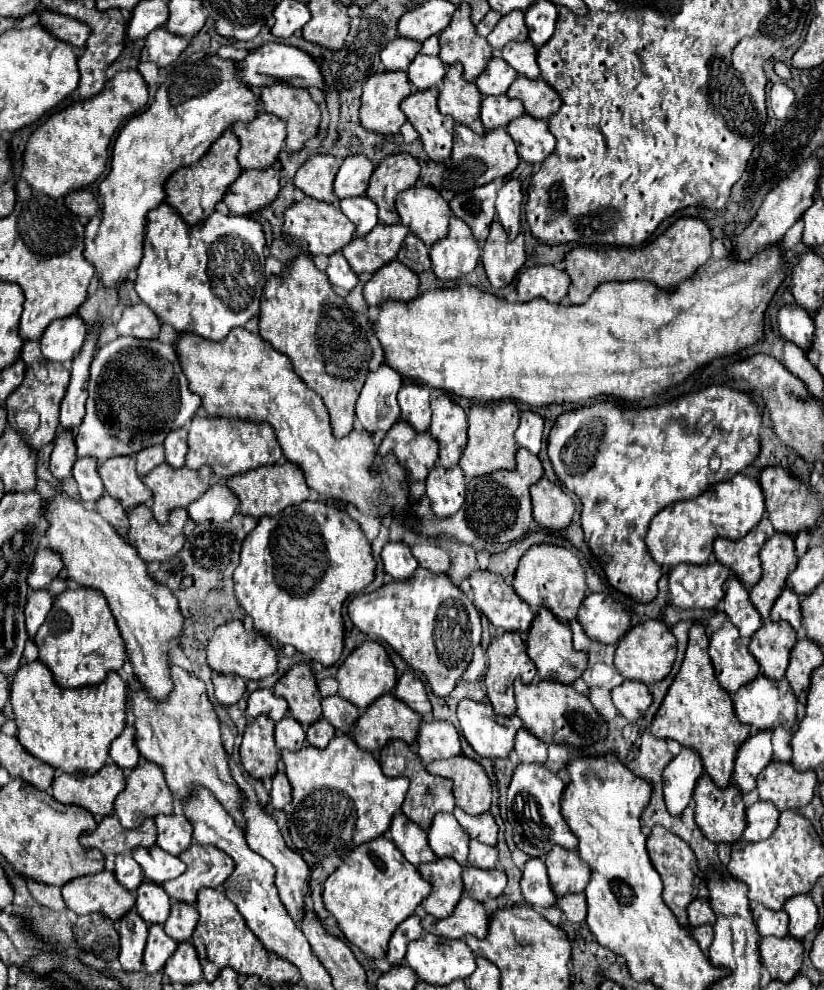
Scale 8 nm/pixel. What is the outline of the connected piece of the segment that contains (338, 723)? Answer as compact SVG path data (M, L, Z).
M338 696L324 698L322 710L324 710L324 718L336 728L336 732L342 732L342 734L350 734L360 716L358 708L354 704L350 704L344 698L338 698Z

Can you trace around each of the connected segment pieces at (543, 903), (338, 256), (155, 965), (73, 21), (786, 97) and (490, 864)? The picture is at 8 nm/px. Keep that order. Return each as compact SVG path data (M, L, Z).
M530 858L522 868L522 880L520 888L524 894L524 900L538 908L550 908L556 906L556 894L550 890L550 882L546 878L546 866L540 858Z
M336 252L330 256L330 264L326 268L326 274L328 274L332 286L340 292L350 292L358 284L358 276L350 270L350 264L342 256L342 252Z
M150 926L148 930L148 942L146 942L146 950L144 950L144 968L146 972L154 974L160 972L166 964L166 960L172 956L172 952L176 950L176 942L164 934L162 926Z
M44 10L40 12L40 24L44 28L50 30L52 36L76 46L76 48L84 48L88 34L90 34L90 26L78 18L70 18L66 14L58 14L52 10Z
M780 82L772 86L772 90L770 90L770 108L776 114L776 118L784 118L788 108L792 106L792 102L794 102L794 92L788 86L784 86Z
M470 840L470 854L468 854L468 864L476 868L494 868L498 860L498 850L494 846L486 846L478 840Z

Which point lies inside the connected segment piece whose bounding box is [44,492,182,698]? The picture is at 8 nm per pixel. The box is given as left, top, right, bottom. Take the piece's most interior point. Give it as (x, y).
(95, 556)

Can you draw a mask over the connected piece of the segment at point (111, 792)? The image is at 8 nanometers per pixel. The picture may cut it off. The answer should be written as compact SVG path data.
M106 764L94 776L76 778L60 772L52 784L52 796L62 804L82 806L98 818L110 816L116 796L124 790L124 772L116 764Z

